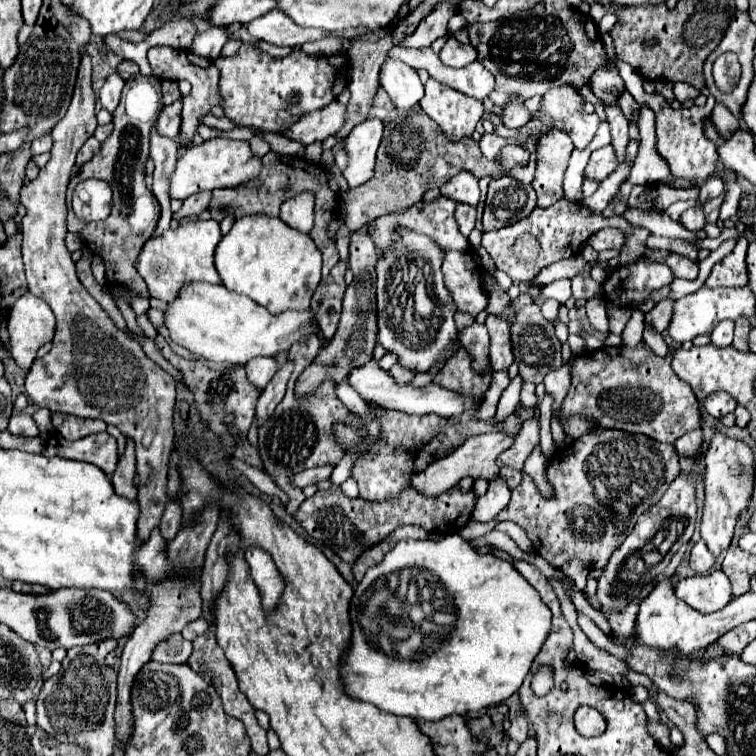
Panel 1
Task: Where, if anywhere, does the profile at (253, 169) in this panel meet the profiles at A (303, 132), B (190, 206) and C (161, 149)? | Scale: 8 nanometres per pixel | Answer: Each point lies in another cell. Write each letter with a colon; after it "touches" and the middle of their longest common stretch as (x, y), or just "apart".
A: apart
B: touches (197, 193)
C: touches (172, 174)

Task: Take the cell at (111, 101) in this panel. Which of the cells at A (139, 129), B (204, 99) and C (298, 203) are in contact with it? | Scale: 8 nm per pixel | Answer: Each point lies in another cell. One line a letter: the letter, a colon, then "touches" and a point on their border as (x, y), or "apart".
A: touches (119, 97)
B: apart
C: apart

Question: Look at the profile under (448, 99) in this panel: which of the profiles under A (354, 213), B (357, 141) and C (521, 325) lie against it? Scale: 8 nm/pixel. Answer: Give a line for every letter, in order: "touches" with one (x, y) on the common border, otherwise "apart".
A: touches (441, 127)
B: apart
C: apart

